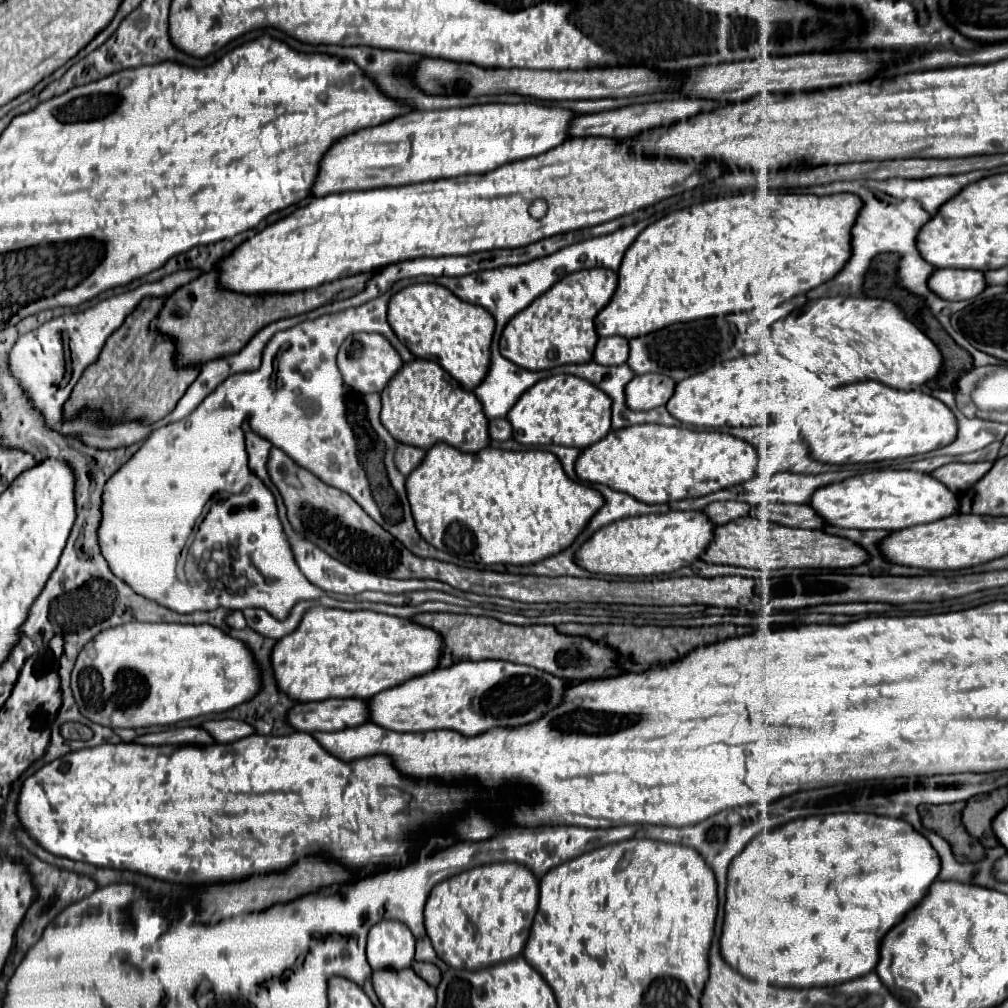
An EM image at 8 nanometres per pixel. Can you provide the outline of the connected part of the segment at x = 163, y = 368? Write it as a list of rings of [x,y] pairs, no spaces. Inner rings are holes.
[[[144,297],[138,309],[126,317],[122,327],[108,337],[98,361],[82,373],[70,399],[66,401],[66,417],[74,417],[82,407],[100,407],[110,419],[144,419],[144,423],[150,425],[166,417],[176,407],[186,389],[198,377],[200,365],[176,365],[174,339],[152,329],[150,323],[158,317],[164,303],[166,297]]]

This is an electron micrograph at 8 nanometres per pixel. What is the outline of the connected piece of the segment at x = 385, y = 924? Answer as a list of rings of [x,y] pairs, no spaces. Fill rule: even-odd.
[[[382,919],[368,933],[368,963],[374,971],[406,969],[414,963],[414,935],[408,925]]]

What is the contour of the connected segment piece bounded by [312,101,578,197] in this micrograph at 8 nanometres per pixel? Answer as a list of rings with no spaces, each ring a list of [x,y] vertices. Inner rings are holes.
[[[530,101],[524,103],[486,103],[458,109],[438,111],[410,111],[396,121],[388,121],[374,129],[362,129],[334,143],[334,147],[322,159],[320,173],[314,183],[314,197],[324,197],[342,191],[366,191],[380,187],[402,187],[436,179],[454,179],[462,175],[484,175],[500,165],[542,155],[568,139],[570,121],[578,117],[570,109],[544,107]]]

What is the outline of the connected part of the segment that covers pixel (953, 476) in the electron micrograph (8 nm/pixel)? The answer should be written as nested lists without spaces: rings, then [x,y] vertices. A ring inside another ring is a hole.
[[[948,463],[940,469],[936,469],[932,473],[932,477],[936,477],[938,481],[946,483],[950,491],[954,493],[962,493],[968,491],[970,487],[974,487],[992,467],[994,463]]]

